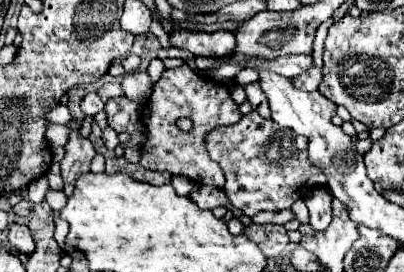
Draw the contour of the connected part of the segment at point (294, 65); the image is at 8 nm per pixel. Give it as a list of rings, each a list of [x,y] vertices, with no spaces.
[[[286,55],[276,61],[264,61],[264,59],[252,59],[248,61],[246,67],[254,67],[256,71],[274,71],[286,77],[296,77],[308,67],[312,67],[312,57],[310,55]]]

